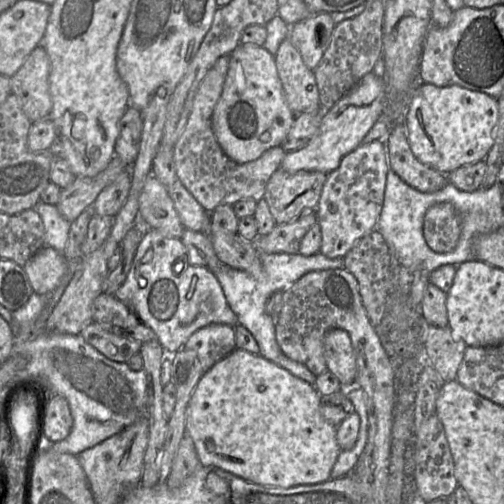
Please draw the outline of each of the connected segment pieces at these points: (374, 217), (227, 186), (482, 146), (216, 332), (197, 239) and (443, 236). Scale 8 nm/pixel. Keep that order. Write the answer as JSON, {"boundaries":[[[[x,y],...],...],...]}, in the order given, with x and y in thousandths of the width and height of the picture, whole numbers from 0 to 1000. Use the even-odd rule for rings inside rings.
{"boundaries":[[[[762,278],[716,286],[681,312],[669,335],[649,347],[627,411],[639,460],[635,502],[651,512],[683,512],[704,484],[744,456],[760,411],[772,337]]],[[[456,109],[437,113],[397,165],[367,254],[343,294],[353,355],[413,423],[435,407],[464,409],[486,393],[508,401],[518,397],[534,355],[558,331],[569,304],[558,290],[546,290],[528,298],[512,315],[474,325],[456,315],[437,292],[423,260],[421,226],[440,187],[454,119]]],[[[833,163],[812,196],[804,224],[804,256],[823,312],[873,343],[891,345],[917,329],[964,315],[982,280],[988,236],[986,194],[909,169],[871,173]]],[[[417,643],[383,661],[363,690],[387,696],[409,738],[470,690],[466,651],[450,643]]],[[[367,452],[357,476],[373,498],[379,522],[419,538],[429,538],[442,524],[431,510],[411,462]]],[[[891,401],[853,411],[839,442],[839,464],[849,488],[865,502],[897,498],[915,466],[915,427]]]]}

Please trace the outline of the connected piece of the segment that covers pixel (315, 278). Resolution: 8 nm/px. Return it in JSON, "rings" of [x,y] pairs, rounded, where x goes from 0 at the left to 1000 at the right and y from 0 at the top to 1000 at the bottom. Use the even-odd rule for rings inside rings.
{"rings":[[[683,530],[621,538],[599,548],[562,577],[560,613],[546,637],[546,667],[558,696],[577,714],[605,724],[627,748],[649,734],[643,667],[649,657],[673,651],[692,663],[702,692],[706,766],[736,770],[756,760],[782,760],[782,734],[720,607],[710,560]]]}

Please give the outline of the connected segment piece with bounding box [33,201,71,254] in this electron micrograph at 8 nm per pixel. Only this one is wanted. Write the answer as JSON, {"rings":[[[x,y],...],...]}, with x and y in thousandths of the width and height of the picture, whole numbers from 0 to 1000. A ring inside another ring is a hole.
{"rings":[[[77,399],[65,413],[81,431],[89,452],[89,488],[127,504],[141,440],[129,435],[111,407],[93,407]]]}

